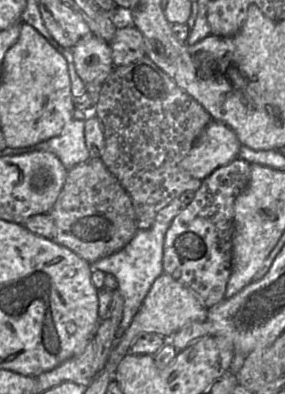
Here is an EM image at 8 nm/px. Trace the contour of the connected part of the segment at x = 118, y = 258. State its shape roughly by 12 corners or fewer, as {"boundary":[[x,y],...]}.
{"boundary":[[173,199],[148,229],[91,264],[111,273],[124,299],[114,346],[163,273],[165,234]]}

